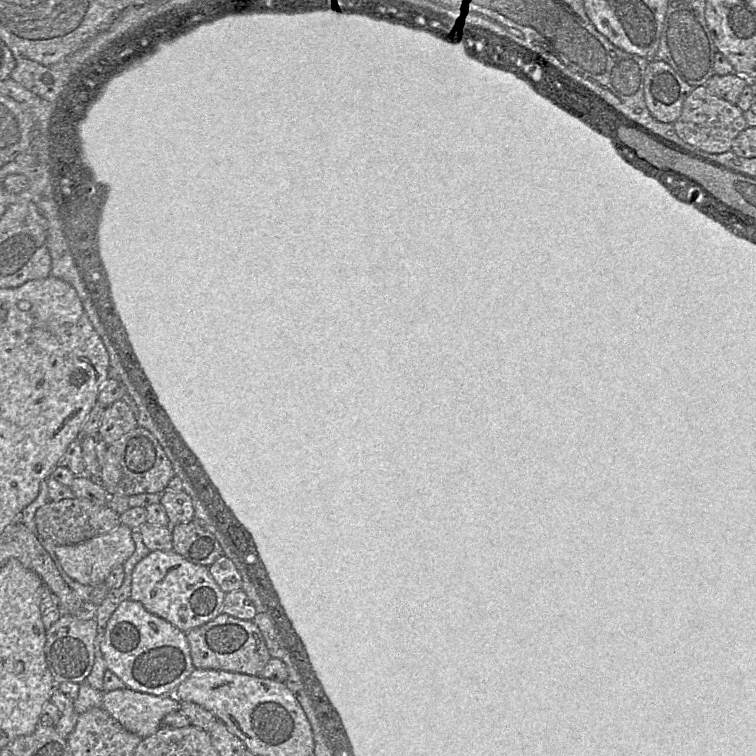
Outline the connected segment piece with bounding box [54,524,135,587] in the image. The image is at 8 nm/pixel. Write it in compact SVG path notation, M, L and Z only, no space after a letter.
M118 525L114 530L96 536L85 542L76 545L64 545L54 548L54 552L65 573L80 584L96 586L104 583L110 572L123 566L135 551L135 544L132 539L132 529L125 525Z

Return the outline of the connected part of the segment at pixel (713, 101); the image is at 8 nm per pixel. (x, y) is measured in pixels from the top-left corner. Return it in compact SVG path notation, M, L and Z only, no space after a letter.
M705 86L697 87L685 99L679 118L673 123L677 135L686 143L702 151L719 154L731 150L734 139L748 127L744 112L736 105L711 95Z

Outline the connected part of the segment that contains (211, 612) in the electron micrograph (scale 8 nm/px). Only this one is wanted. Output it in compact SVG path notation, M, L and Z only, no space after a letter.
M173 550L150 551L132 572L130 600L140 602L149 613L185 633L221 614L224 598L208 567L192 563Z

